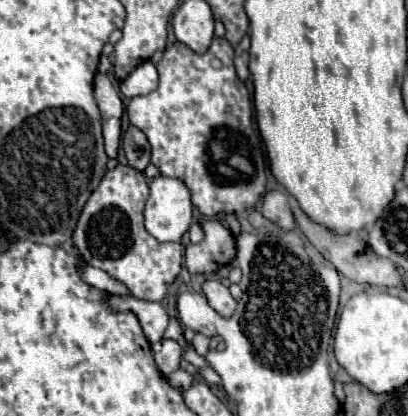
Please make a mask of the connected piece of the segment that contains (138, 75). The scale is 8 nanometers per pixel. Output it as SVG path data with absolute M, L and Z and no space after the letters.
M143 62L121 82L121 92L127 98L135 98L135 96L153 92L157 88L157 84L159 84L159 74L157 74L155 64Z

